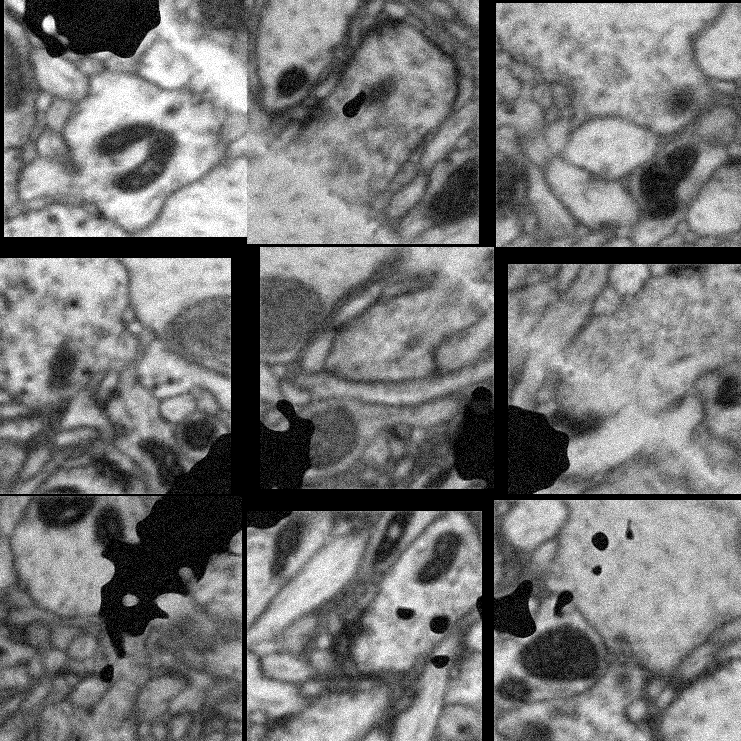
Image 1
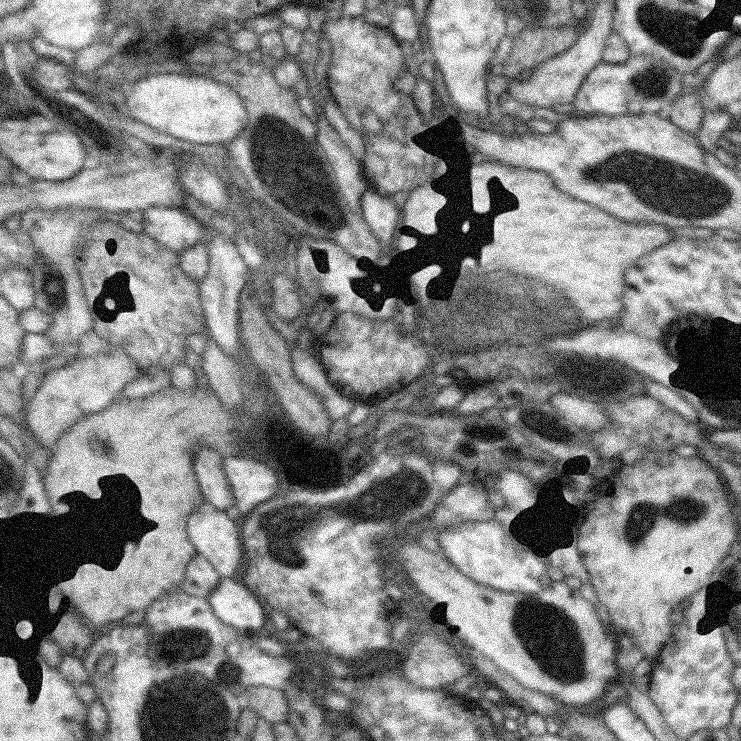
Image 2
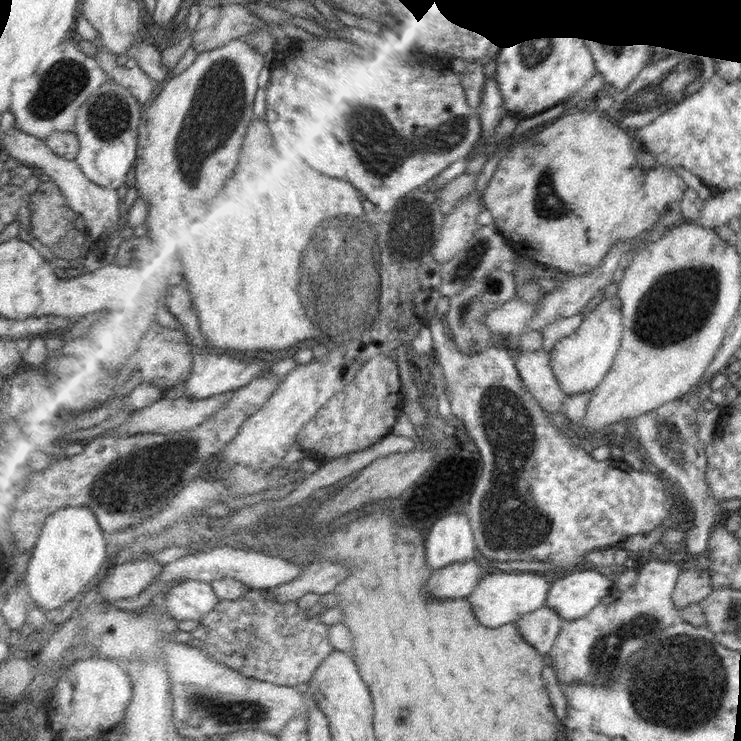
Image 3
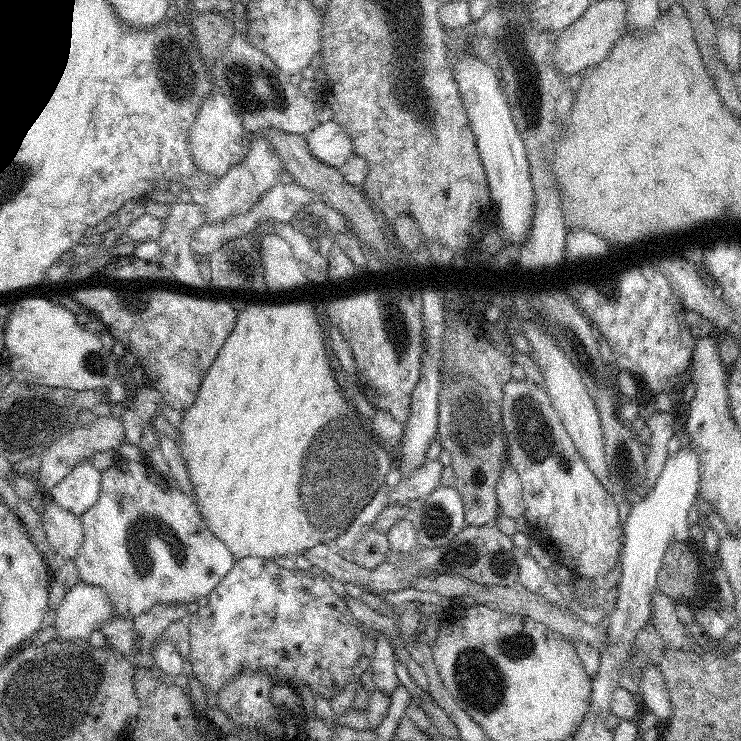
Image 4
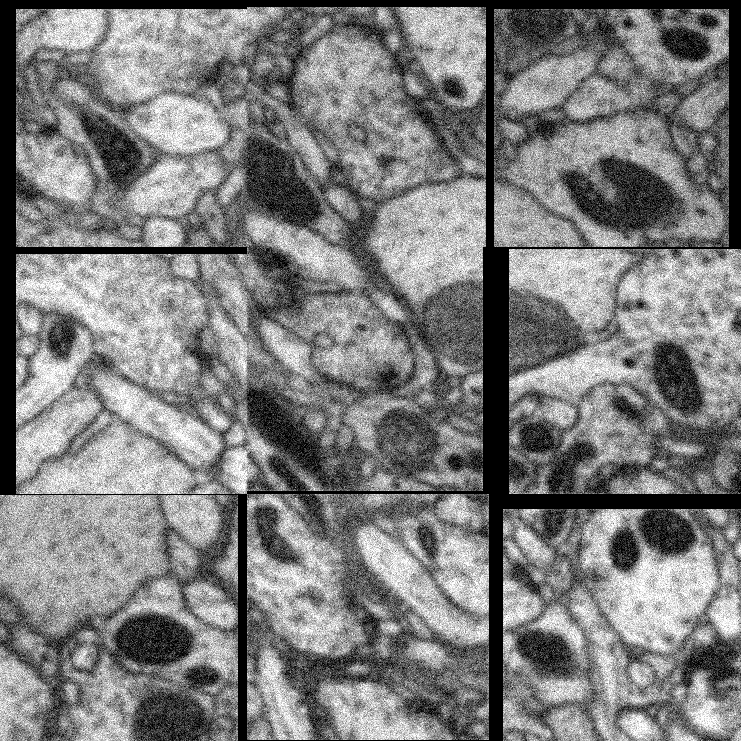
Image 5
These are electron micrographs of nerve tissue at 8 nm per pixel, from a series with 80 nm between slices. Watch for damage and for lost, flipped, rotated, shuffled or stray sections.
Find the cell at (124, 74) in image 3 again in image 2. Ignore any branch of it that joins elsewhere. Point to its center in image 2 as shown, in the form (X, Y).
(687, 112)

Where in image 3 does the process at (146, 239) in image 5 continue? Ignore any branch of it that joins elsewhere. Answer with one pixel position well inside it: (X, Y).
(187, 600)

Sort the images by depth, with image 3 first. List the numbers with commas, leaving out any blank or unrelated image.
3, 2, 5, 1, 4

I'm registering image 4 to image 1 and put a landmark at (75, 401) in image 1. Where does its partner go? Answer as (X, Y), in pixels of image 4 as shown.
(370, 629)

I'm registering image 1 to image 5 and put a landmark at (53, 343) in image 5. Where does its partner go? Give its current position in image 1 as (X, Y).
(728, 385)

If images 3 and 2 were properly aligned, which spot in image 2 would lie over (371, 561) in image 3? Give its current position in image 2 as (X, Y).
(234, 407)

